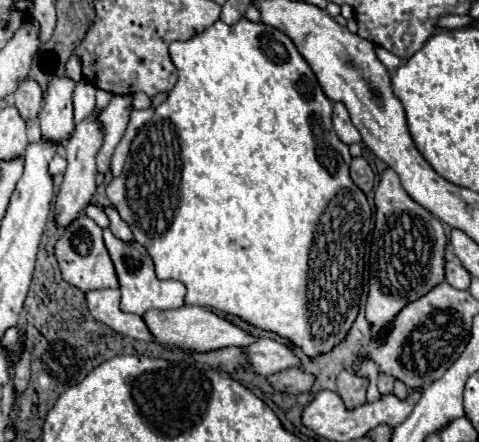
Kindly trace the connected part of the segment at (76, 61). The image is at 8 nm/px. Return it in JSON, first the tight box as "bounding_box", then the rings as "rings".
{"bounding_box":[66,54,82,82],"rings":[[[72,54],[72,56],[70,56],[70,60],[68,60],[68,64],[66,64],[66,74],[68,74],[72,80],[76,80],[76,82],[80,82],[80,80],[82,80],[80,58],[76,58],[76,54]]]}

